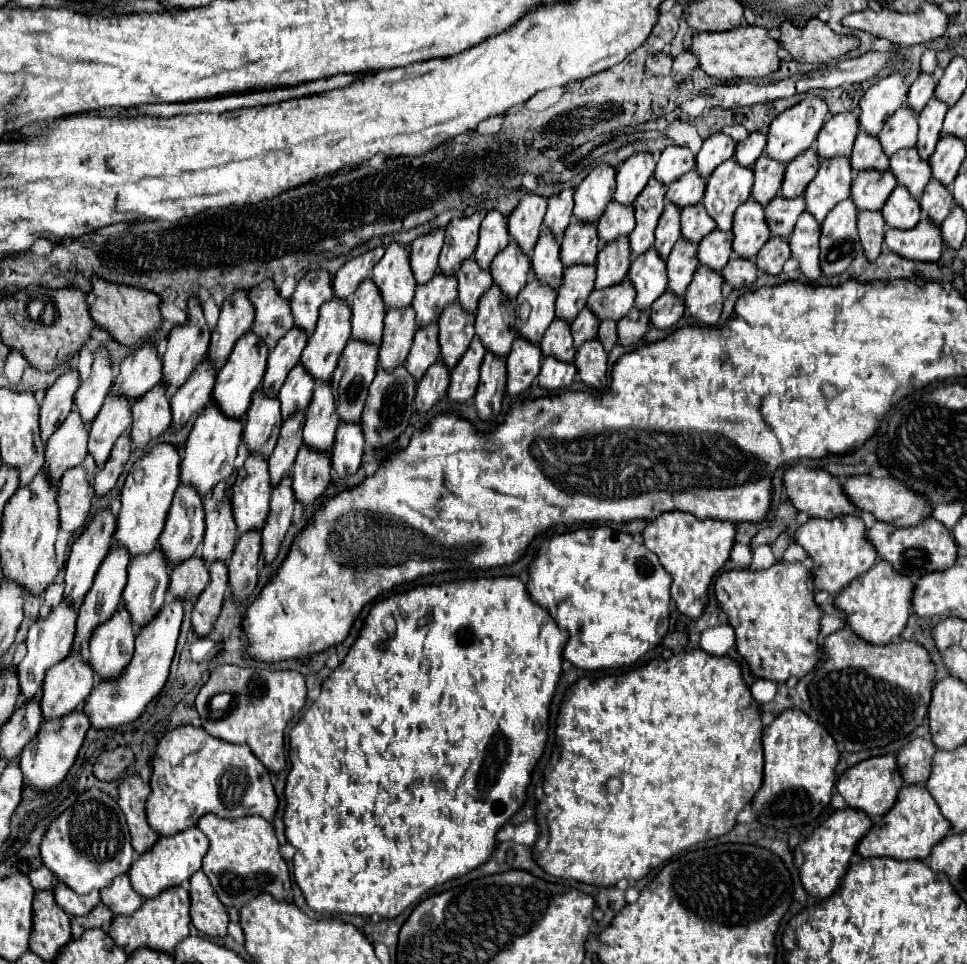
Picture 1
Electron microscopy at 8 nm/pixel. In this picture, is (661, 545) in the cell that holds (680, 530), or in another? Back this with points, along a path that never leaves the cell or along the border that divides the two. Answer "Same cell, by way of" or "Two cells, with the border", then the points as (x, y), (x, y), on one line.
Same cell, by way of (673, 541)

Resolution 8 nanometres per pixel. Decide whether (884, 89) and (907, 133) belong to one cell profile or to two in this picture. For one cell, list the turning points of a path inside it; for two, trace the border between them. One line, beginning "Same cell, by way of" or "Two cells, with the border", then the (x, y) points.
Two cells, with the border (878, 137), (878, 135), (881, 133), (881, 130), (883, 129), (883, 126), (885, 125), (885, 122), (902, 105), (906, 105)

